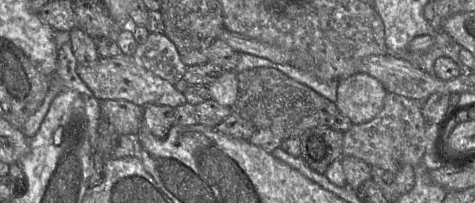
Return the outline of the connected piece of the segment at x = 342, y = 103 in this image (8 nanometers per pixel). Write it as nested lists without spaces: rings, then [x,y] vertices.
[[[359,72],[339,81],[336,106],[353,124],[364,124],[382,111],[387,93],[379,80]]]

